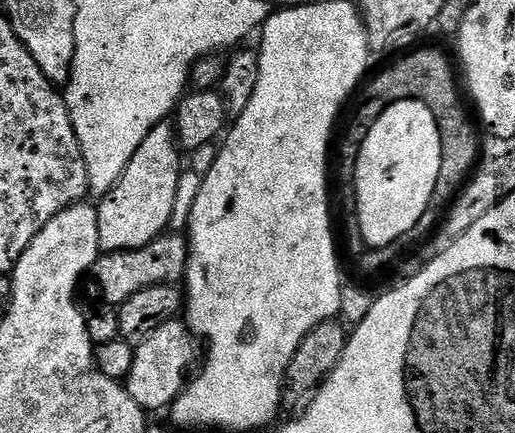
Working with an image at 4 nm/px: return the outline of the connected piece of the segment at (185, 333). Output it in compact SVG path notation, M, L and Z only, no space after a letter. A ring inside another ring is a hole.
M179 318L161 324L157 332L145 336L145 340L135 346L133 368L129 368L125 379L125 389L129 396L133 396L133 400L137 400L137 404L141 404L143 410L166 411L187 387L189 375L192 373L191 365L195 362L195 345L197 339L190 326Z

